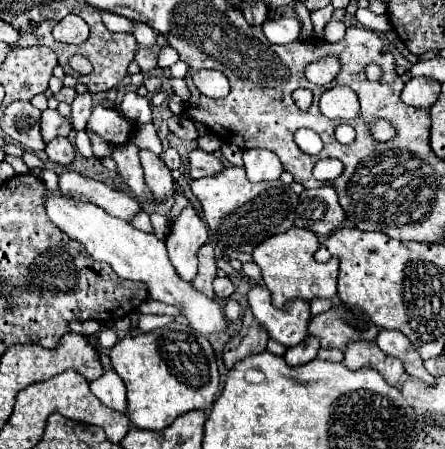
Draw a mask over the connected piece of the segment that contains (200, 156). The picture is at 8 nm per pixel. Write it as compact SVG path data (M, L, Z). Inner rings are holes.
M193 150L189 154L189 172L191 172L191 178L205 178L205 176L215 176L223 170L223 164L209 152L203 152L203 150Z

